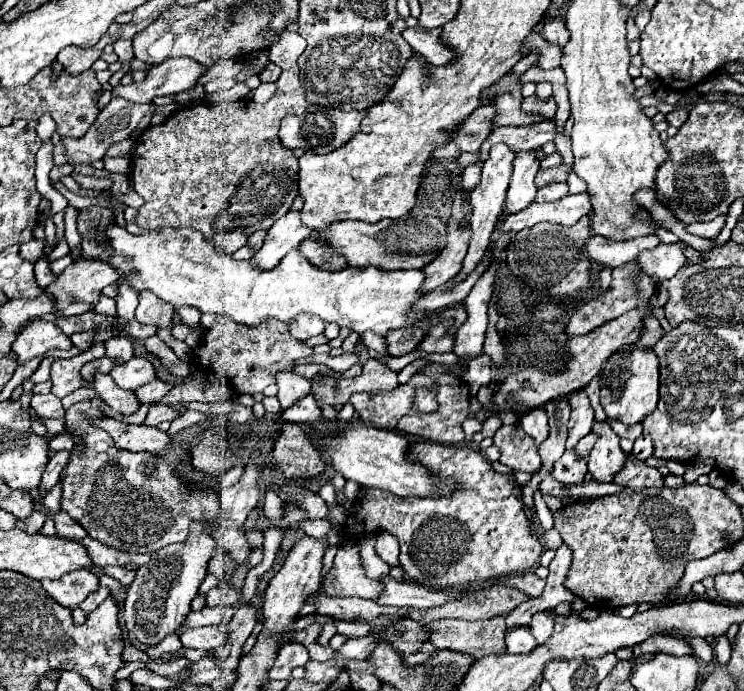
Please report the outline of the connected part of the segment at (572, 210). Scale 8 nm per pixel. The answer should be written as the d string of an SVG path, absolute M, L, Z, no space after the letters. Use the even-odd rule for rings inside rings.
M568 194L564 198L560 198L560 202L550 202L550 204L538 204L532 202L528 208L524 208L522 212L512 214L512 218L508 216L502 230L496 230L492 234L492 238L496 238L500 232L520 232L524 228L532 228L534 224L540 222L556 222L562 226L572 226L574 222L578 222L582 216L588 216L592 212L592 204L588 194Z

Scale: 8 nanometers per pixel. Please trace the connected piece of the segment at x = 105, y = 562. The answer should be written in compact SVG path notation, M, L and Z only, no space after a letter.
M86 536L80 544L88 550L88 556L92 558L92 564L94 564L94 566L114 566L114 564L128 564L128 562L134 562L134 564L140 564L140 566L142 566L142 564L148 562L148 556L116 552L114 548L104 546L104 544L96 542L96 540L90 538L90 536Z

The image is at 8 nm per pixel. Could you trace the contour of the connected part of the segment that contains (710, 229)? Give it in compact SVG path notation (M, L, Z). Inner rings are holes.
M719 216L710 222L697 222L686 225L691 234L707 238L715 239L725 225L726 216Z

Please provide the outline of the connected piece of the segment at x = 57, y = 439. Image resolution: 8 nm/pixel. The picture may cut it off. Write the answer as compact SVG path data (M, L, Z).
M62 432L62 434L54 436L48 446L50 446L50 458L52 458L52 456L54 456L56 452L60 452L60 450L72 450L74 441L68 432Z

